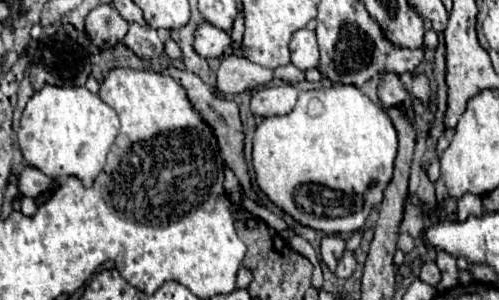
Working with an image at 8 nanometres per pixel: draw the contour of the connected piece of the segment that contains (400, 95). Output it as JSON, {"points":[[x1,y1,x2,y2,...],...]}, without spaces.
{"points":[[385,74,385,78,379,82,377,94,383,106,401,106,401,102,409,100,409,92,395,74]]}

